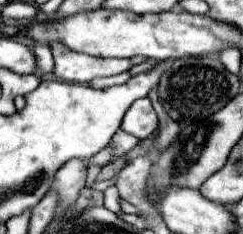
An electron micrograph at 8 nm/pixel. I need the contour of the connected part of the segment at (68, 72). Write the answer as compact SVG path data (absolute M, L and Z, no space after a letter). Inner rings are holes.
M52 44L52 54L54 54L54 74L58 80L64 82L78 82L78 84L88 84L94 78L100 76L114 76L120 72L130 70L132 66L144 62L144 58L92 58L88 54L76 54L70 52L62 44Z

